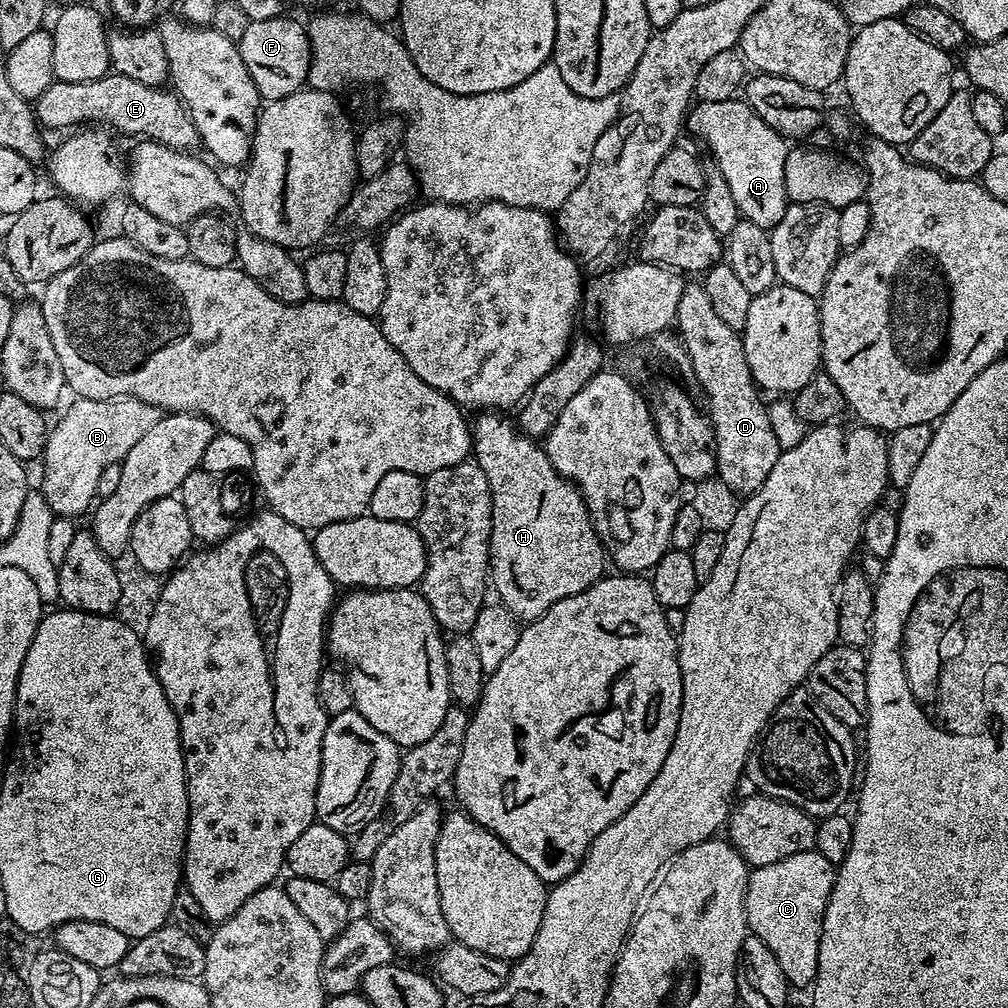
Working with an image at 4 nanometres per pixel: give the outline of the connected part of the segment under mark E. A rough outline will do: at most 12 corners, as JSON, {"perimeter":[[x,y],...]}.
{"perimeter":[[115,74],[55,79],[34,102],[45,129],[83,124],[175,152],[200,135],[175,91]]}

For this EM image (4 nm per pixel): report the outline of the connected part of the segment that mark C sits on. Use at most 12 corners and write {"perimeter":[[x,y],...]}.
{"perimeter":[[815,850],[752,868],[748,932],[793,989],[816,983],[836,868]]}

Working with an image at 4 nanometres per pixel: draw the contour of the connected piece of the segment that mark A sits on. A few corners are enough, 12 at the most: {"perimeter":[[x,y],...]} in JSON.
{"perimeter":[[743,99],[686,117],[741,217],[782,222],[789,141]]}

